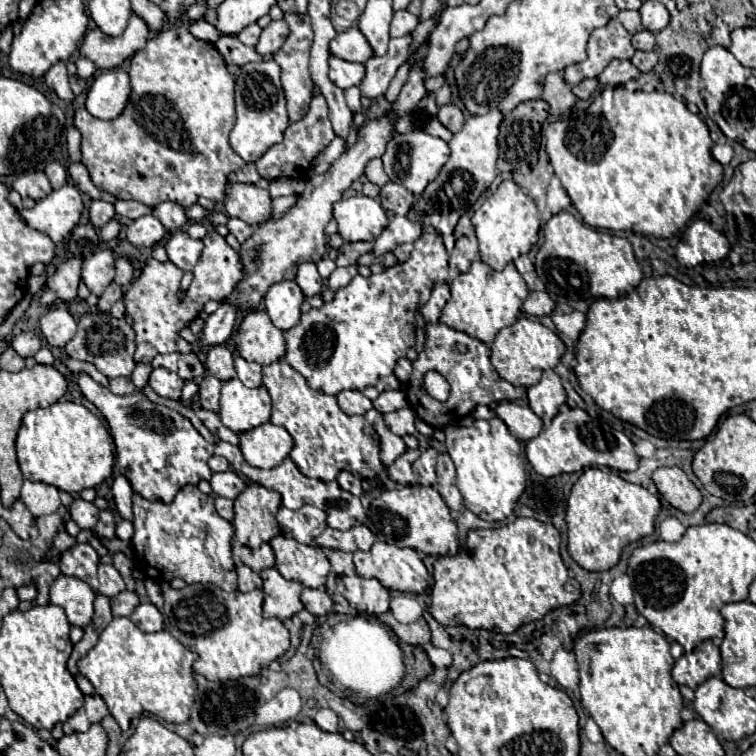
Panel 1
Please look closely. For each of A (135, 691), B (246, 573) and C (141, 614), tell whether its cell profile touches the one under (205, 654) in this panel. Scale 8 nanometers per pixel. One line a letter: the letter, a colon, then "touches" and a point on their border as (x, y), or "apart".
A: touches (183, 646)
B: touches (249, 590)
C: touches (163, 619)

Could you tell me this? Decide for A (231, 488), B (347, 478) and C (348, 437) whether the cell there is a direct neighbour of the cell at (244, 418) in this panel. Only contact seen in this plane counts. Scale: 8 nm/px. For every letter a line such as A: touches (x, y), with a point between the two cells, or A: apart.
A: apart
B: apart
C: touches (270, 399)

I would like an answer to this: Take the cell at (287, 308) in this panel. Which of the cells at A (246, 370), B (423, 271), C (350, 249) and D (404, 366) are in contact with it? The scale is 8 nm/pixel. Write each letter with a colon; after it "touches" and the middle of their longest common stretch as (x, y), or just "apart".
A: apart
B: touches (295, 325)
C: apart
D: apart

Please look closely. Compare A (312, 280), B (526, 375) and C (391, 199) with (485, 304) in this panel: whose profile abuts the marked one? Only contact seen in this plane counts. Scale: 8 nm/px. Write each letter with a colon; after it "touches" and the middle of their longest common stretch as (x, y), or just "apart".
A: apart
B: touches (505, 326)
C: apart

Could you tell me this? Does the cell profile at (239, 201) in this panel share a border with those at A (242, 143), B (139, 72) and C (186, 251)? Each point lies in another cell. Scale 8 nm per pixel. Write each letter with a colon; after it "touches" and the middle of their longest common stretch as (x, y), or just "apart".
A: apart
B: touches (225, 193)
C: apart

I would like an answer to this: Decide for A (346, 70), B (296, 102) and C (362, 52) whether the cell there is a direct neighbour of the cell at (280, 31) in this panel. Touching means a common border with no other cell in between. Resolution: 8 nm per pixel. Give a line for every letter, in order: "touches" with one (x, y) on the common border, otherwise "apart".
A: apart
B: touches (285, 37)
C: apart

